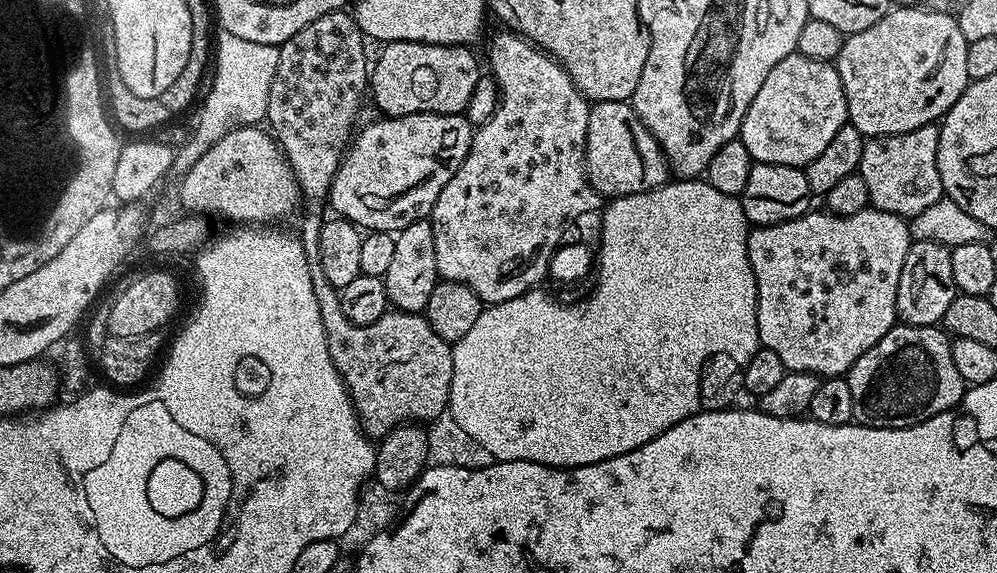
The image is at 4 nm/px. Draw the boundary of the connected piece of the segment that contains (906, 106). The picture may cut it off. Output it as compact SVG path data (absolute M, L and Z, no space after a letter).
M893 7L874 26L853 32L845 39L840 56L835 60L838 74L848 103L848 123L852 124L866 138L893 136L918 126L936 124L944 113L958 102L970 81L966 74L966 50L968 40L962 38L955 15L926 8Z

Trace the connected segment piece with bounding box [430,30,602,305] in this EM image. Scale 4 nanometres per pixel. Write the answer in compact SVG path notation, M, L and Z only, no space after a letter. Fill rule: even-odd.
M500 30L500 33L488 44L488 64L492 67L490 75L496 81L497 88L500 89L500 105L496 107L496 113L485 124L479 125L473 131L468 156L462 162L462 166L458 166L454 178L446 182L442 194L438 194L438 202L434 202L430 217L434 230L434 262L437 277L440 280L453 280L470 286L470 290L474 290L474 294L478 294L478 298L484 301L485 305L501 304L510 298L518 298L523 292L535 289L539 285L536 283L549 275L552 254L562 244L560 235L563 234L564 227L574 223L579 216L584 216L587 212L597 211L596 213L599 213L602 208L602 197L588 181L588 175L584 169L590 101L574 86L570 74L566 74L560 61L524 39L523 36L517 36L511 30Z

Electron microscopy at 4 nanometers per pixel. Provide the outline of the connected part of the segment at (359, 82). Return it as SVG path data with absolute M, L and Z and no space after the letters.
M341 10L323 15L317 21L312 22L309 26L303 27L293 38L287 39L282 45L279 45L279 62L276 68L275 76L269 90L269 99L267 100L266 122L270 125L269 129L276 137L277 143L284 151L284 156L288 159L288 164L291 166L295 180L299 184L302 197L302 207L300 215L300 229L298 235L303 244L303 250L306 253L306 266L310 269L310 278L314 282L314 298L318 298L318 310L322 314L322 326L326 330L326 342L330 350L330 358L334 362L334 366L338 370L338 374L344 380L344 385L348 387L348 397L351 398L352 404L356 408L356 417L360 419L361 426L364 427L364 433L370 438L383 438L389 436L395 428L402 424L411 424L413 422L431 422L437 420L439 416L445 415L448 407L448 399L450 398L450 386L452 385L452 375L454 374L454 358L452 357L453 345L447 344L442 338L438 338L438 334L434 334L434 326L430 326L427 316L418 312L402 312L399 310L389 310L384 313L382 318L378 318L369 324L355 324L350 318L346 318L346 314L342 310L342 302L340 301L340 293L326 278L326 273L322 270L322 254L321 254L321 230L327 217L326 206L328 207L331 197L332 184L336 178L337 170L340 168L340 162L344 157L344 153L351 139L352 126L356 120L356 116L362 106L362 98L366 96L368 83L370 80L370 64L366 62L366 40L360 27L356 24L355 17L347 11Z

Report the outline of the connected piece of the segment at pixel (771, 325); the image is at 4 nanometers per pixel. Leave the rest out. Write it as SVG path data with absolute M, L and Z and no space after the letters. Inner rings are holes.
M866 207L858 210L858 214L850 214L849 216L837 216L834 212L827 210L810 210L804 216L794 218L790 222L782 222L781 224L761 224L753 227L748 234L748 253L750 254L750 270L754 270L754 278L756 279L756 321L758 322L758 334L760 335L761 345L770 350L774 350L774 354L778 354L778 358L782 358L785 369L789 372L812 372L815 376L827 378L830 376L844 376L852 367L854 362L858 362L858 358L862 358L862 354L866 354L866 350L870 350L870 346L874 346L884 337L884 335L895 326L898 322L896 307L898 306L898 278L902 278L902 262L906 262L906 254L912 245L912 229L909 221L898 214L890 214L886 210L878 210L874 207Z

